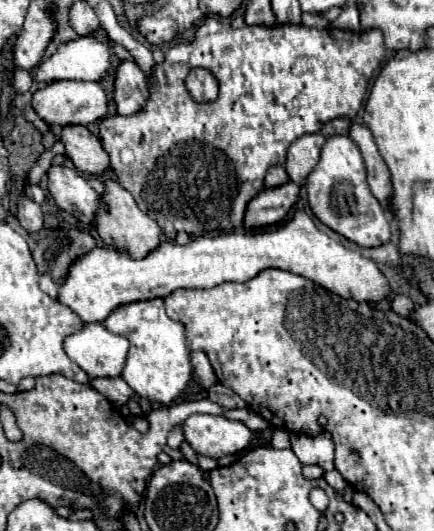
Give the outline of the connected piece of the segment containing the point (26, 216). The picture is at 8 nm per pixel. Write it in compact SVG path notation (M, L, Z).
M22 197L22 199L18 201L18 213L16 213L16 217L18 217L20 227L22 227L24 231L32 233L32 235L40 233L42 227L44 227L44 217L42 217L40 205L34 203L34 201L30 201L28 197Z

